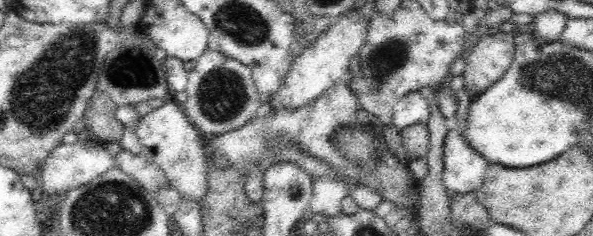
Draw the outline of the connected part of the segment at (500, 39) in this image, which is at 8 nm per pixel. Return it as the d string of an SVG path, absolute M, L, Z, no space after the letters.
M501 30L486 34L470 48L462 74L470 97L485 92L486 88L504 76L514 60L515 34Z

